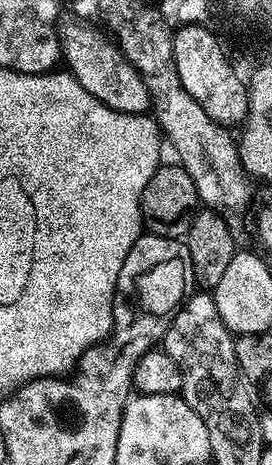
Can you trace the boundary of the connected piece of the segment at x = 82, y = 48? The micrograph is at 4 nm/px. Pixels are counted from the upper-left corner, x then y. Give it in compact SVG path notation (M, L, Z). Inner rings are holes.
M65 16L58 17L55 27L64 65L69 65L66 66L68 73L72 74L83 88L87 88L87 92L91 92L95 100L128 114L143 114L150 109L149 89L145 79L142 78L141 71L133 69L116 41Z

